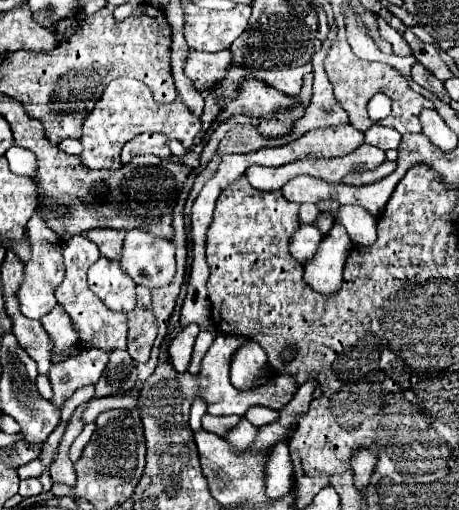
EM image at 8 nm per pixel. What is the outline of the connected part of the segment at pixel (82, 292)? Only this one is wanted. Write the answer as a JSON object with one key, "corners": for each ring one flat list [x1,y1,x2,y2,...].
{"corners":[[72,236,64,242,62,248,64,256,64,268,66,276,62,284,56,288,56,300,70,316,74,330,78,332,78,344,86,350,98,348,104,352,112,352,114,348,126,350,126,314,124,312,112,312,108,310,100,298,96,298,94,292,90,292,86,282,86,270,100,258,100,250,94,242,90,242,86,236]]}

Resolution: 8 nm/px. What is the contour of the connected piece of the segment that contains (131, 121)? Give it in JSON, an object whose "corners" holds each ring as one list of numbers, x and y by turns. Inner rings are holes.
{"corners":[[116,78,106,86,102,98,96,102,96,108,92,110,92,114,86,118,82,126,80,160,82,164,86,164,86,168,92,168,92,170,94,168,118,168,122,146,130,138,142,132,166,134,170,138,180,140,184,148,188,150,200,130,202,130,200,118,182,100,176,98,170,104,158,104,154,102,148,86,144,86,142,82,132,80,132,78]]}

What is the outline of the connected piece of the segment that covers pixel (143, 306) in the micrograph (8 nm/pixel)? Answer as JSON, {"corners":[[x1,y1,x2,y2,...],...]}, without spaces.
{"corners":[[138,286,136,308,128,314,128,354,138,362,146,362,150,358,156,332,158,328,150,306,150,290]]}

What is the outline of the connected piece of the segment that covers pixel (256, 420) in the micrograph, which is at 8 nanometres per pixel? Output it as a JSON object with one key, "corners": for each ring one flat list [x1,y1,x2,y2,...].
{"corners":[[250,406,246,416,246,420,250,420,254,426,264,426,264,424,270,424,278,418,278,412,272,410,272,408,266,408,266,406]]}

